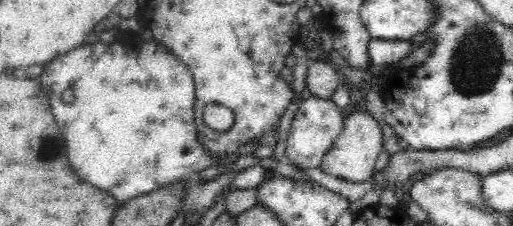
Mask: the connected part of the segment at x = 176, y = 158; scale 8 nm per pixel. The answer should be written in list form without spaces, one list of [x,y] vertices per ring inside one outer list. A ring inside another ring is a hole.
[[[96,36],[90,42],[70,50],[68,55],[58,57],[52,63],[48,63],[44,67],[44,75],[42,75],[42,89],[50,97],[54,119],[56,119],[58,129],[60,129],[64,141],[66,141],[66,147],[68,147],[70,165],[74,167],[74,171],[78,171],[80,179],[92,183],[98,189],[108,191],[116,199],[116,203],[118,203],[116,207],[121,207],[130,199],[141,196],[142,193],[150,193],[150,191],[154,191],[158,187],[164,187],[163,185],[167,183],[185,179],[188,173],[196,173],[201,169],[208,169],[215,165],[213,157],[209,157],[197,140],[197,130],[193,116],[196,89],[194,88],[192,74],[188,72],[186,66],[173,53],[170,53],[169,49],[159,43],[130,43],[130,45],[122,45],[122,43],[114,42],[114,45],[106,45],[98,41],[98,36]],[[66,93],[70,93],[70,101],[64,101]]]

